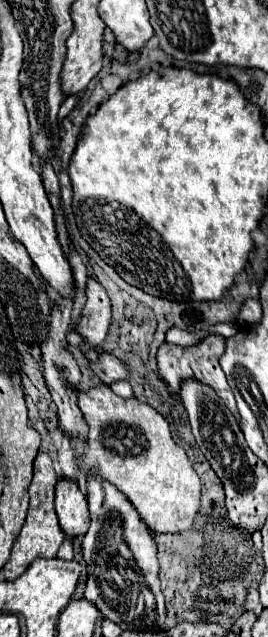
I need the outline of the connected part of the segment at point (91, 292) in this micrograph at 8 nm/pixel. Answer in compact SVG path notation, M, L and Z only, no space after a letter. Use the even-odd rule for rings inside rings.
M88 281L86 287L86 305L80 317L80 323L76 327L76 331L80 333L82 341L90 347L98 347L102 345L110 321L112 321L112 313L110 313L110 299L104 291L104 287L98 281Z

